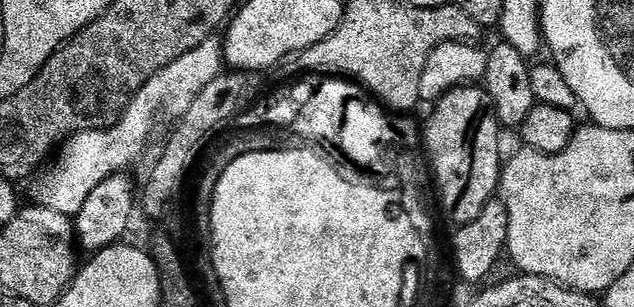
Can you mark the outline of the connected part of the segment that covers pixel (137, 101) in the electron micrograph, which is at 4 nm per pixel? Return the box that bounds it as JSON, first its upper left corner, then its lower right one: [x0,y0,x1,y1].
[34,36,224,216]

